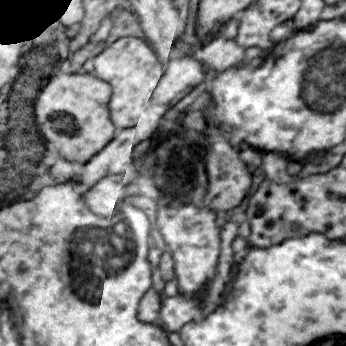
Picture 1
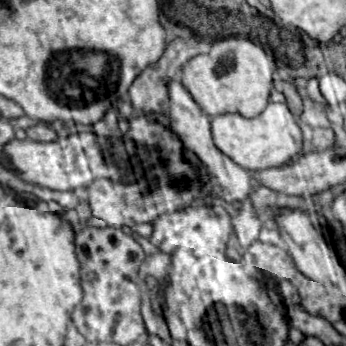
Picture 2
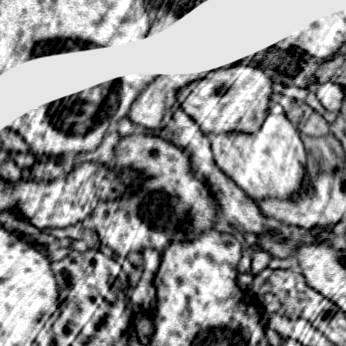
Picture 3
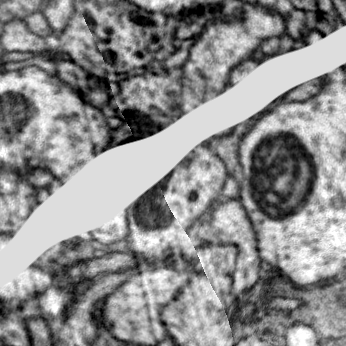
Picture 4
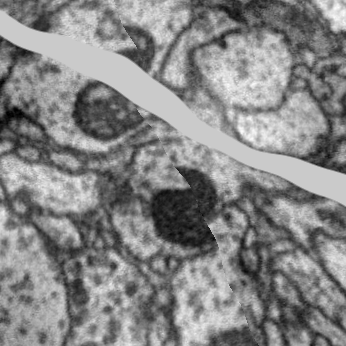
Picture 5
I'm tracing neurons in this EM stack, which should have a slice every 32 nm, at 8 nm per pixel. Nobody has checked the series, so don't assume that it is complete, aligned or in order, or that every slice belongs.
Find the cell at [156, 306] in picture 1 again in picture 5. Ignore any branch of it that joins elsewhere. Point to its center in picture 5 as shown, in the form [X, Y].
[27, 130]

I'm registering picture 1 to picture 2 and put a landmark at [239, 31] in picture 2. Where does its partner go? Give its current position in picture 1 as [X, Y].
[29, 115]

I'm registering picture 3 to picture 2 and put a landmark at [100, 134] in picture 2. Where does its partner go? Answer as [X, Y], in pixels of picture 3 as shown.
[103, 159]

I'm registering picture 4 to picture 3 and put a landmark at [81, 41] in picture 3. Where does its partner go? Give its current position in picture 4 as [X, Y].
[297, 206]

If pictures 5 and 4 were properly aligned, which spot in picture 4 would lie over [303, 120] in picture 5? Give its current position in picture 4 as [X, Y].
[134, 321]

